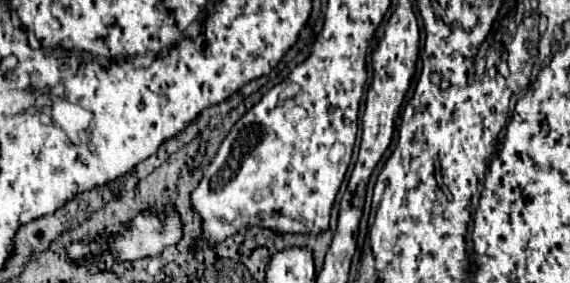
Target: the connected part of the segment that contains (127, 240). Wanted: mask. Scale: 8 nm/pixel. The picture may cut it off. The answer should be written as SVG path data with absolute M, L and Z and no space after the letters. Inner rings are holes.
M143 213L133 219L133 225L125 233L113 237L109 245L115 245L113 249L119 253L119 259L135 261L147 255L157 255L163 247L173 245L179 239L181 223L175 215L167 217L163 225L155 213Z

